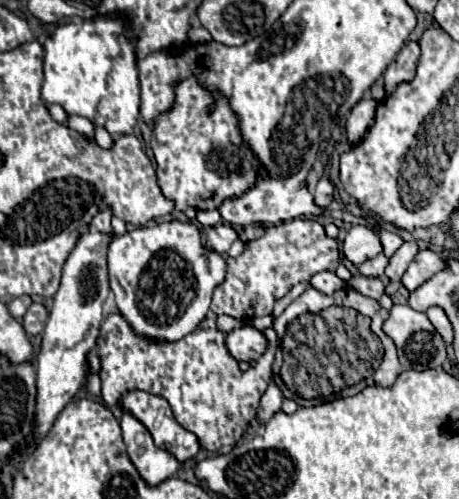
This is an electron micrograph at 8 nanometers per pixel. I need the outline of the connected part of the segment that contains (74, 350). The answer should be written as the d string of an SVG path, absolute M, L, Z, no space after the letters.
M119 217L111 221L113 233L99 233L89 229L83 233L71 251L63 267L61 287L53 297L49 321L43 333L43 343L37 357L37 415L35 415L35 441L45 437L63 407L75 397L81 385L85 385L87 371L85 361L91 347L95 347L99 323L103 319L103 303L109 295L107 277L107 245L111 237L119 237L127 231L127 223Z

